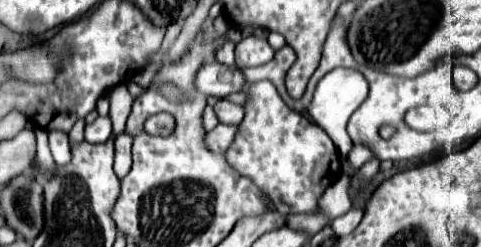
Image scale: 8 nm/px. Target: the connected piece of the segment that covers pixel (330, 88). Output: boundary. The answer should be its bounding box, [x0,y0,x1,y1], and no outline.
[308,68,368,156]

